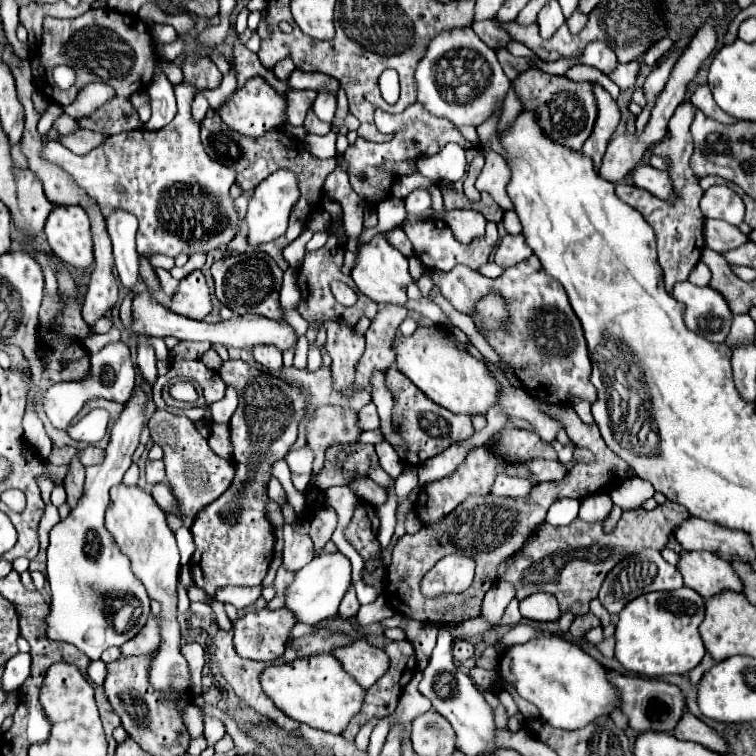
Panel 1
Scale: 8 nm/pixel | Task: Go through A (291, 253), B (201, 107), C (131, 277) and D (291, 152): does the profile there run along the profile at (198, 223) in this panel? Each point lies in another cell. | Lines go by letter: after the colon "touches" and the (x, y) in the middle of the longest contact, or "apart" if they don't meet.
A: apart
B: touches (191, 112)
C: touches (137, 225)
D: touches (213, 158)

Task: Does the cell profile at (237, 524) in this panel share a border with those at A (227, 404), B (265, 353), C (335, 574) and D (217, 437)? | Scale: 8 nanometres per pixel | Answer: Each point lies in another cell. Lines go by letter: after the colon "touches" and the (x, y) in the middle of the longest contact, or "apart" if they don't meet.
A: touches (237, 401)
B: touches (267, 370)
C: apart
D: touches (230, 441)

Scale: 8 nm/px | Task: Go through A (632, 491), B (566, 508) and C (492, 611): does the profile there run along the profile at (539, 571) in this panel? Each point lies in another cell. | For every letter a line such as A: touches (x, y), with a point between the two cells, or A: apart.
A: touches (633, 509)
B: touches (559, 526)
C: touches (512, 584)

